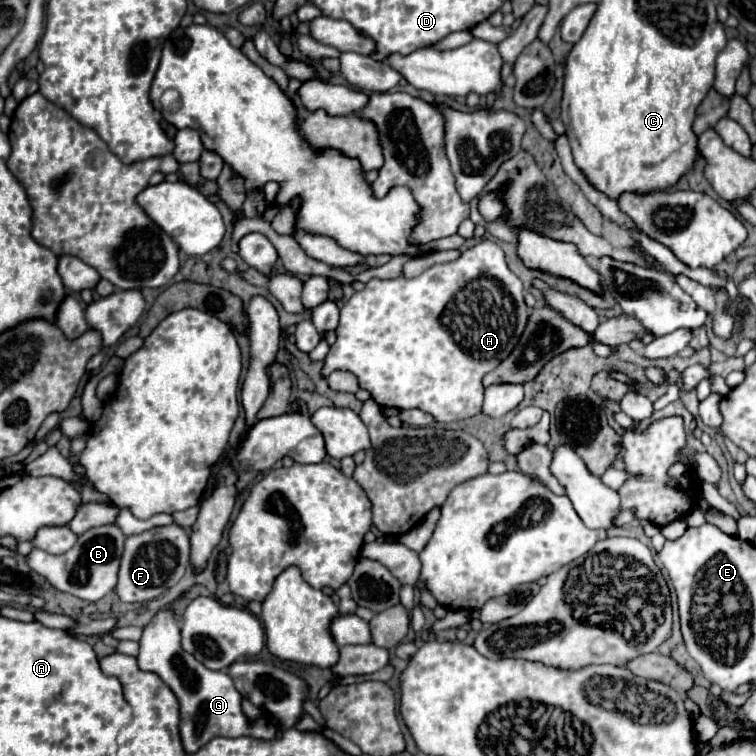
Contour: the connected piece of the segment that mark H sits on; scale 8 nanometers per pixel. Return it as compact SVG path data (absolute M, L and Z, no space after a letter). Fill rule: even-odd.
M482 240L480 244L468 248L462 252L462 256L454 262L446 262L446 264L434 264L432 268L428 268L426 272L422 272L416 278L394 278L394 280L370 280L366 284L364 290L356 292L340 310L340 324L336 328L336 342L330 346L330 352L324 360L324 368L322 368L322 378L328 378L334 370L348 370L352 374L356 374L360 388L366 388L372 398L386 408L420 408L428 414L434 416L436 422L456 422L456 420L464 420L470 416L476 416L482 411L485 388L482 384L484 374L492 372L510 352L512 348L518 344L522 332L524 332L524 324L528 324L528 308L524 304L524 288L520 278L510 272L510 268L506 266L504 260L504 252L498 244L490 242L490 240Z

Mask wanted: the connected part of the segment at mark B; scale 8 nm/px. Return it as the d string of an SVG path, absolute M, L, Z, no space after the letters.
M116 524L98 526L78 536L76 544L68 552L48 554L40 548L34 548L26 556L26 562L34 572L44 576L54 588L68 592L76 598L88 600L88 602L96 602L116 588L116 576L120 570L120 556L122 556L124 540L126 536L124 532L120 532L120 528L116 528Z

